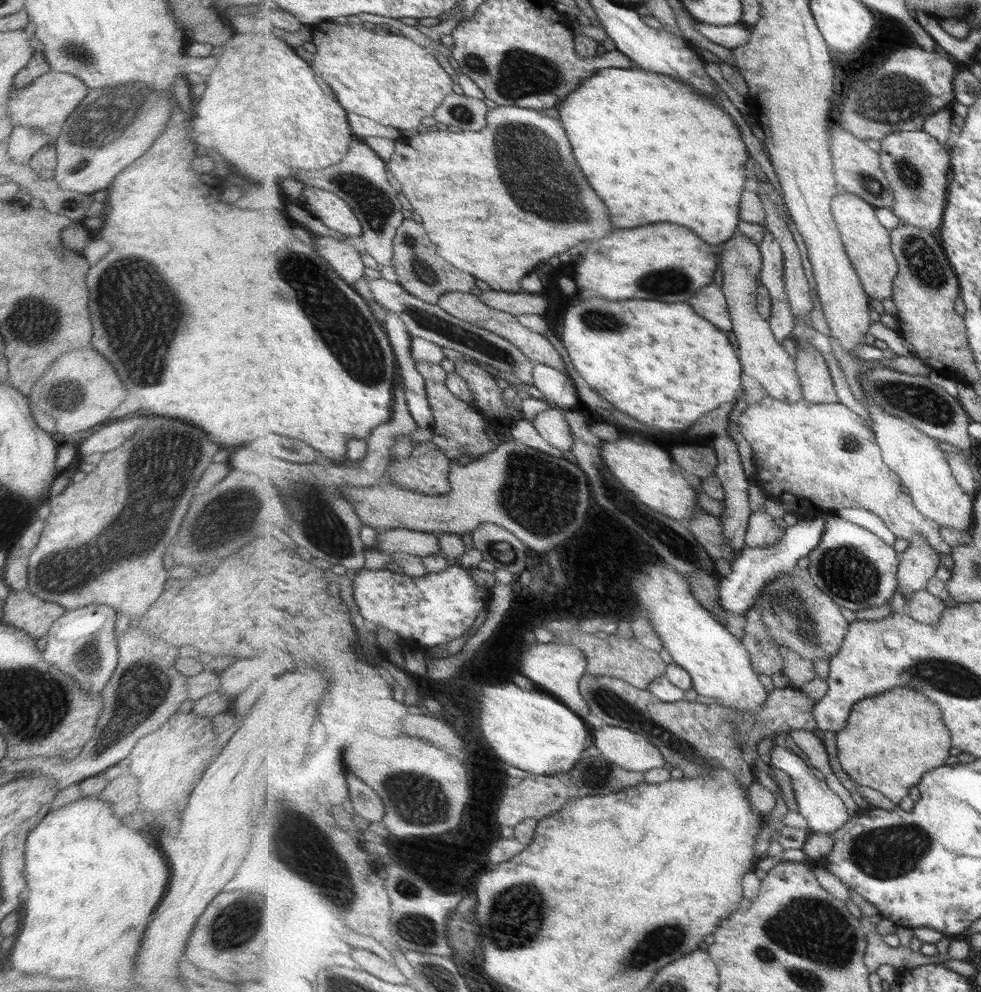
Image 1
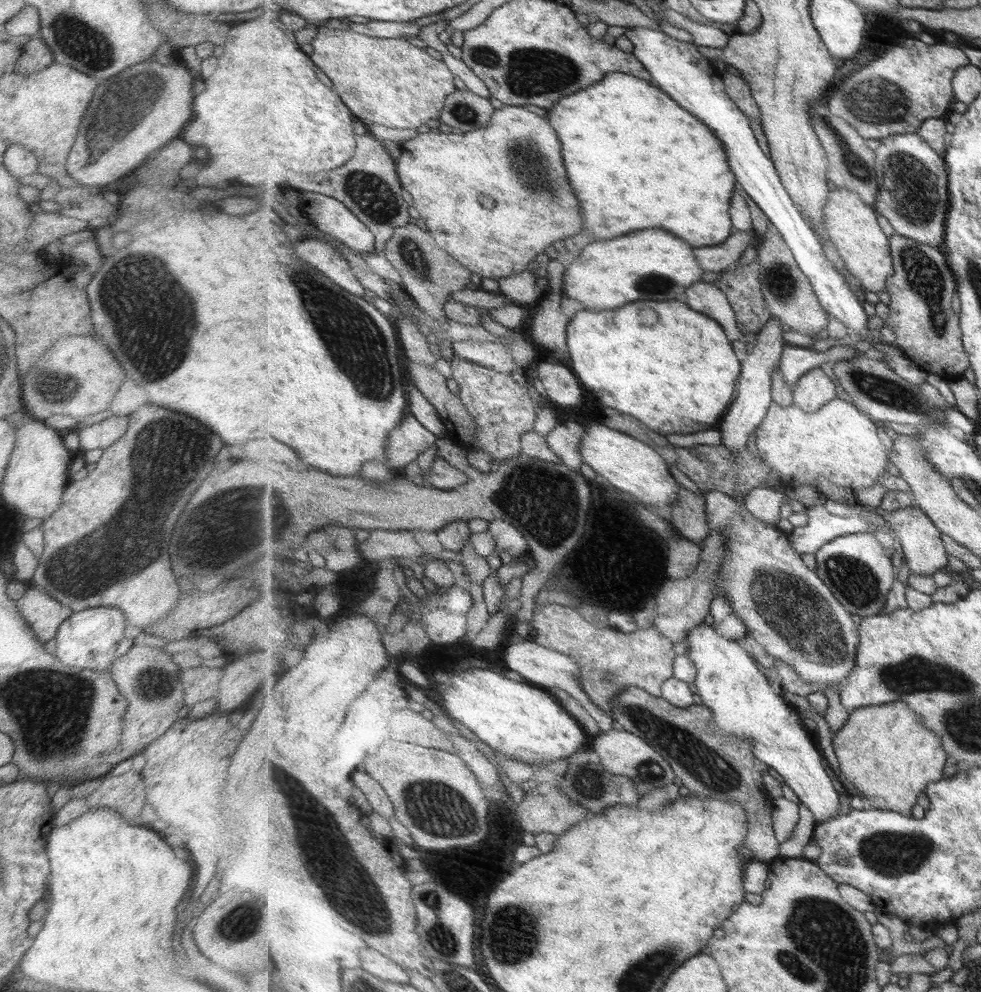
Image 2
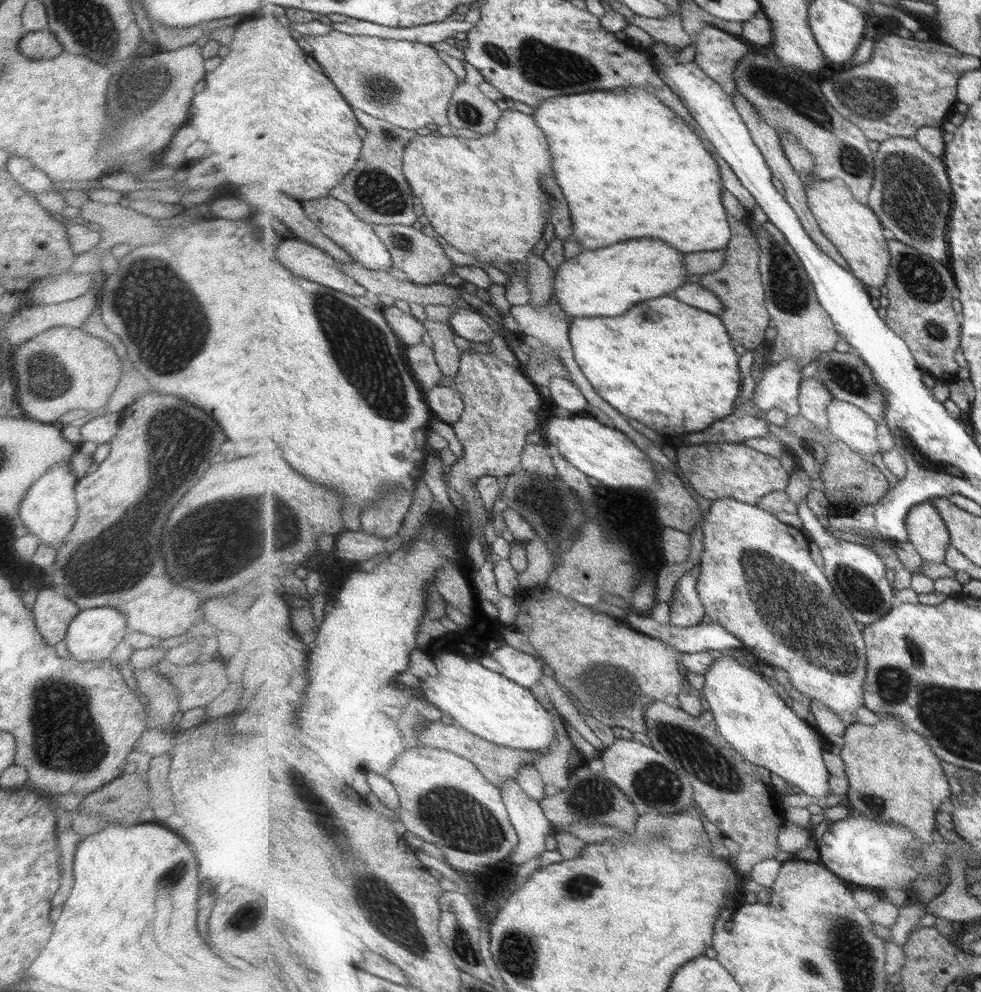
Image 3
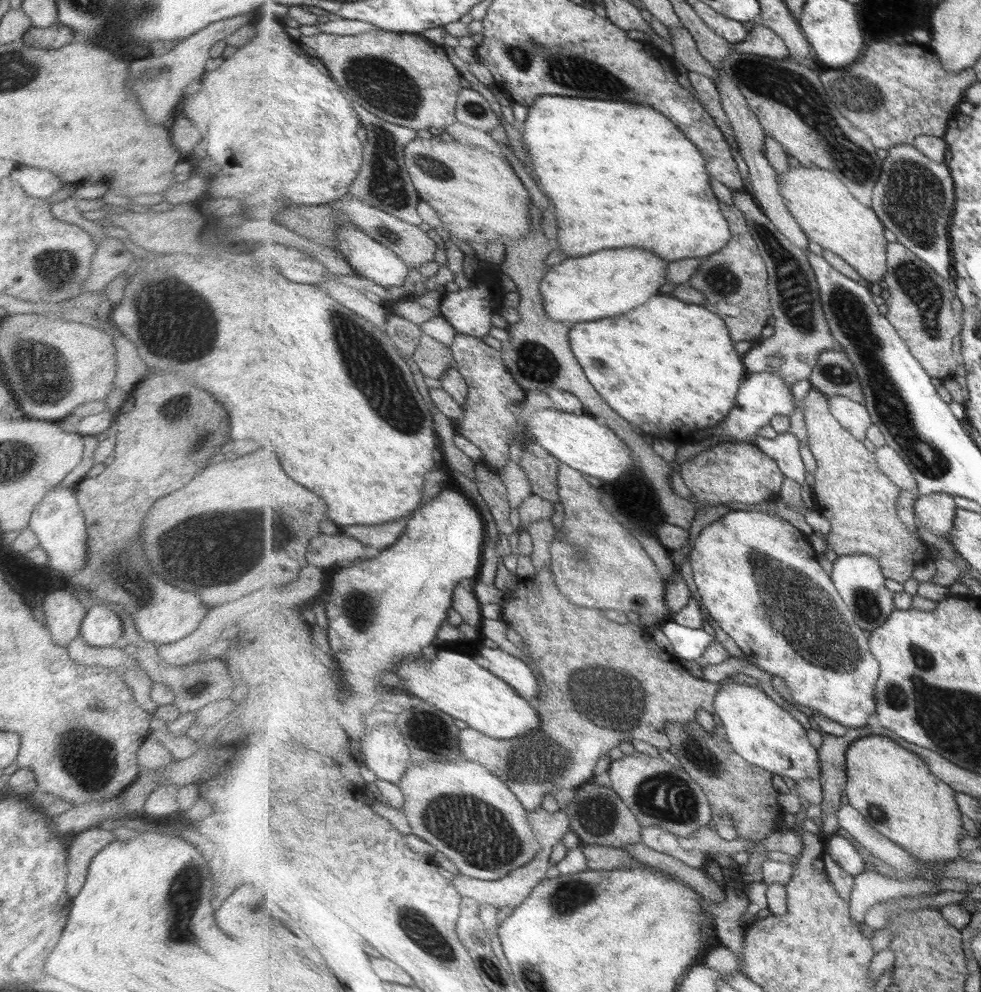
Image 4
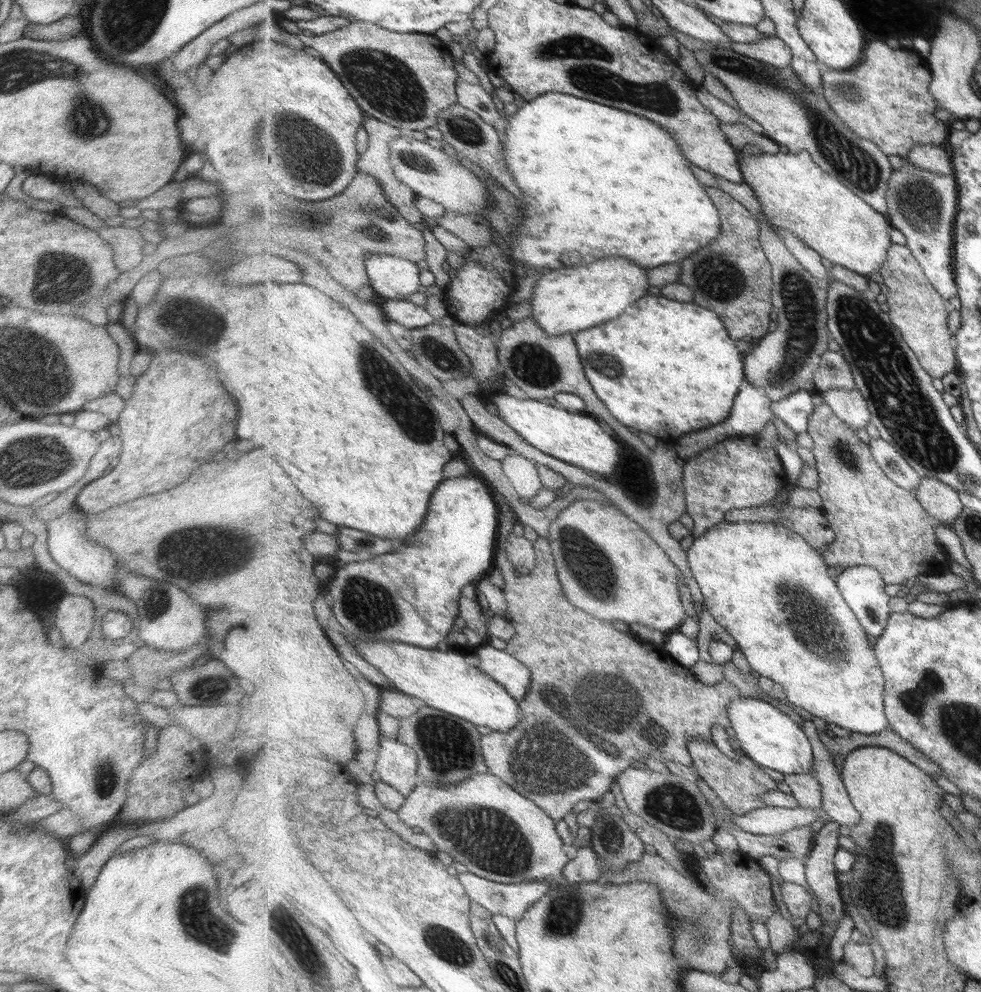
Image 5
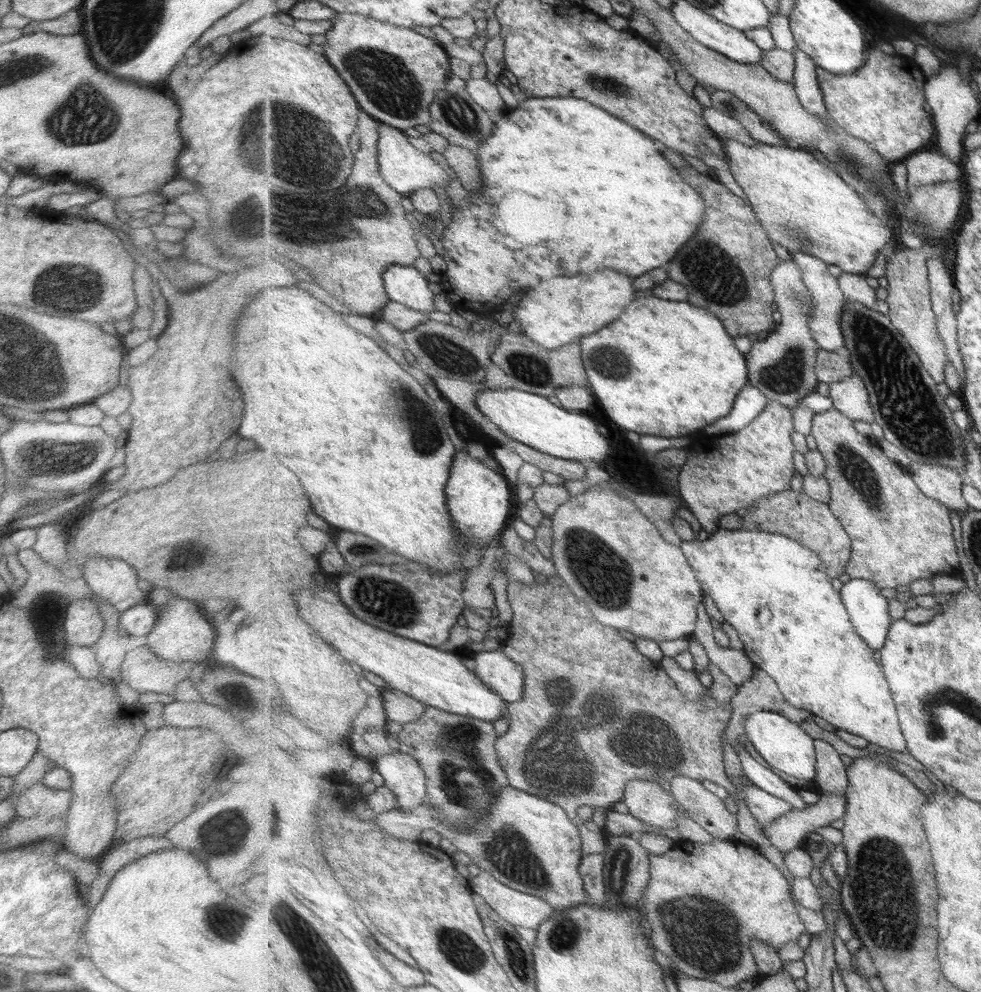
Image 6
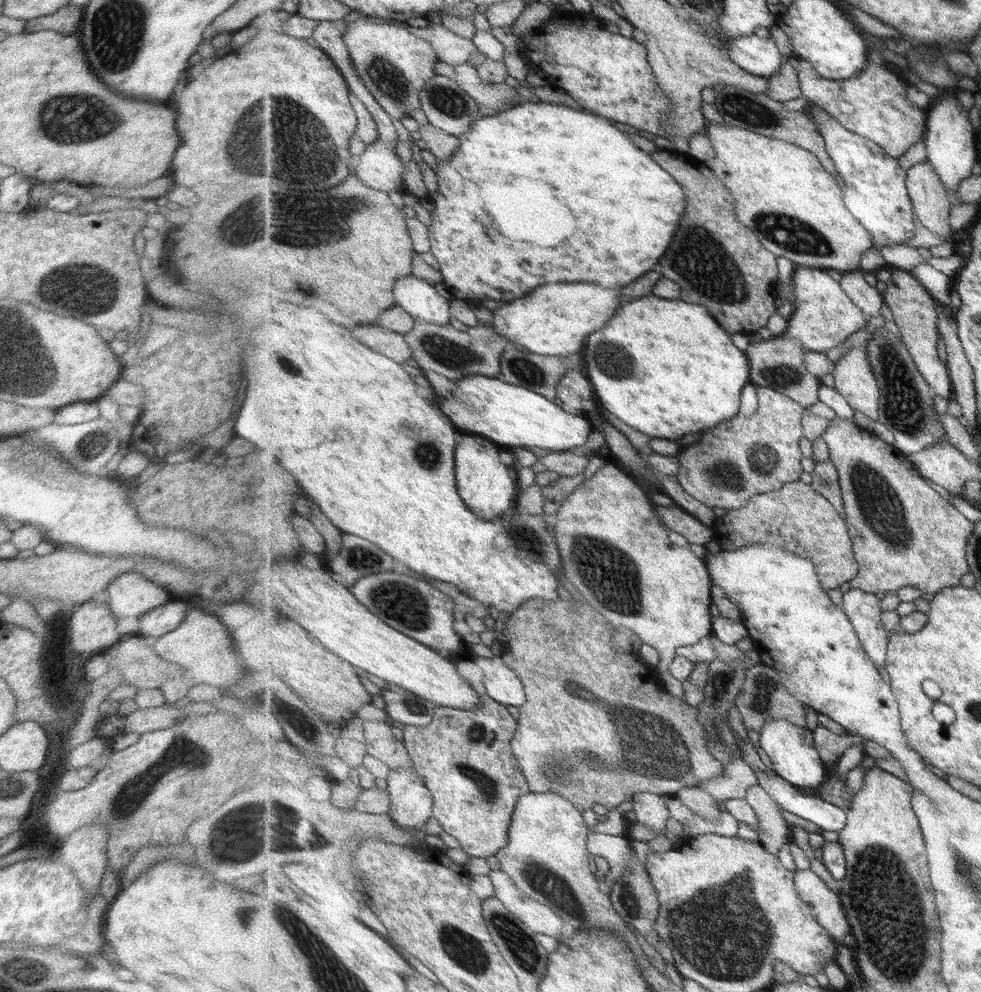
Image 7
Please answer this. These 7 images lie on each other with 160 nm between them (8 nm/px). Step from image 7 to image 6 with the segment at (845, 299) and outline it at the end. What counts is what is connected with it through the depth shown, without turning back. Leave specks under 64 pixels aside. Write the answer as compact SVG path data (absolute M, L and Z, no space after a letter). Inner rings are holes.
M796 252L792 257L802 268L804 280L809 287L811 296L813 296L813 302L815 302L816 310L814 310L814 316L812 316L810 322L815 340L820 344L820 348L828 351L844 352L845 337L840 327L840 316L848 300L842 292L838 278L829 272L829 266L824 260L812 254Z

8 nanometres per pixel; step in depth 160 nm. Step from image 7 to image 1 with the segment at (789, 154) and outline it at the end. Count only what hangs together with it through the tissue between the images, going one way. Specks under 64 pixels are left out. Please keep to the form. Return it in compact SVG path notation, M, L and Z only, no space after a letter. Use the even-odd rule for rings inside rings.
M838 194L832 203L842 241L871 300L892 299L899 265L892 248L891 231L877 220L876 207L855 194Z

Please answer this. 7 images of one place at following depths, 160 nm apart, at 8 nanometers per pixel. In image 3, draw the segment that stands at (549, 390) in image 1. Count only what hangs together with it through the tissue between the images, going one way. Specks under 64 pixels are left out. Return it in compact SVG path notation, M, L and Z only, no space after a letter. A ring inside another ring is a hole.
M554 376L549 384L549 389L550 397L557 408L560 410L567 408L573 412L573 415L585 414L579 410L585 410L589 406L588 400L571 379Z

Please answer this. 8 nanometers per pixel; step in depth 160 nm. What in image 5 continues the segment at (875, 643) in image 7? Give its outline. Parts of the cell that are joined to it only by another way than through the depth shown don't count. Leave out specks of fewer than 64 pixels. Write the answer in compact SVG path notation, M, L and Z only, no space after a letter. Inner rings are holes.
M871 565L849 567L836 580L867 635L877 639L883 636L893 609L890 605L892 596L885 592L886 581L879 569Z

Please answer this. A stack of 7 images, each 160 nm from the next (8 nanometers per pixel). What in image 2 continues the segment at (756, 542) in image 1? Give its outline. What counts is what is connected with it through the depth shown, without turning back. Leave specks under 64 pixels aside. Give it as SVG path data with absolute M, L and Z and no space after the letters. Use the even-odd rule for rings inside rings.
M765 486L753 488L746 496L746 509L755 518L776 525L779 522L781 504L787 500L783 486Z

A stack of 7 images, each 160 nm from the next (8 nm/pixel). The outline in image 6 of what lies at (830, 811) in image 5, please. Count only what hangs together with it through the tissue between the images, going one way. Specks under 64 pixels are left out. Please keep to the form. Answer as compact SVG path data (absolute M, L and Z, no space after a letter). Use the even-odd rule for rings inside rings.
M815 739L817 776L813 785L820 795L842 794L849 789L848 768L841 762L841 754L823 739Z

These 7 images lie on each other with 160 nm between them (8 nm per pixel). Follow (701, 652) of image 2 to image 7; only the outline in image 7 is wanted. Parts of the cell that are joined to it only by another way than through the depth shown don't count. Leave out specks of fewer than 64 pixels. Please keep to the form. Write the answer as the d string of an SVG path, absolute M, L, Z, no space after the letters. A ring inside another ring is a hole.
M789 720L767 721L759 732L759 743L772 761L778 776L800 789L817 788L828 780L828 769L815 748L814 731Z

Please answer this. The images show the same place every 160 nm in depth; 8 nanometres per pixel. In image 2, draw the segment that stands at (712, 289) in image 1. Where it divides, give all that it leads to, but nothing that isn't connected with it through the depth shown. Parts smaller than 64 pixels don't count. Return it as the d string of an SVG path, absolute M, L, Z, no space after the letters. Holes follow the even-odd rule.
M699 281L695 283L687 291L687 304L701 312L711 316L713 320L717 320L727 332L729 340L740 340L745 342L746 336L740 329L736 312L731 307L727 296L715 282L708 283Z

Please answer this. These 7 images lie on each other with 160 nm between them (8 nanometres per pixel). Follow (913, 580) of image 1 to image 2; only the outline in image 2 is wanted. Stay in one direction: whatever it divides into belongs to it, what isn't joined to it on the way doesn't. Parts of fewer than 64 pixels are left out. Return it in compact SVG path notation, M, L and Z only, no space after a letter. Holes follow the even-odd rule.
M910 505L904 509L893 511L890 515L887 515L880 507L876 507L875 512L882 516L888 526L893 528L897 534L910 573L934 576L943 566L948 566L948 552L942 539L942 532L918 505Z

